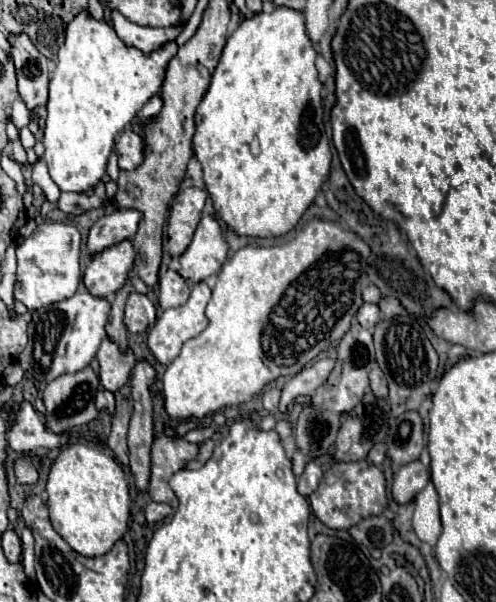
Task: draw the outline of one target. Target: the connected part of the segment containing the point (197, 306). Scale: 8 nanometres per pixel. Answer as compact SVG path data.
M205 282L193 286L189 300L179 306L179 308L169 308L163 312L163 316L157 320L157 324L149 330L149 338L147 338L147 348L149 352L155 356L155 360L159 364L169 364L173 358L177 358L183 342L187 342L189 338L199 336L199 332L203 332L203 328L207 326L207 318L205 318L205 306L211 298L211 290L207 288Z

